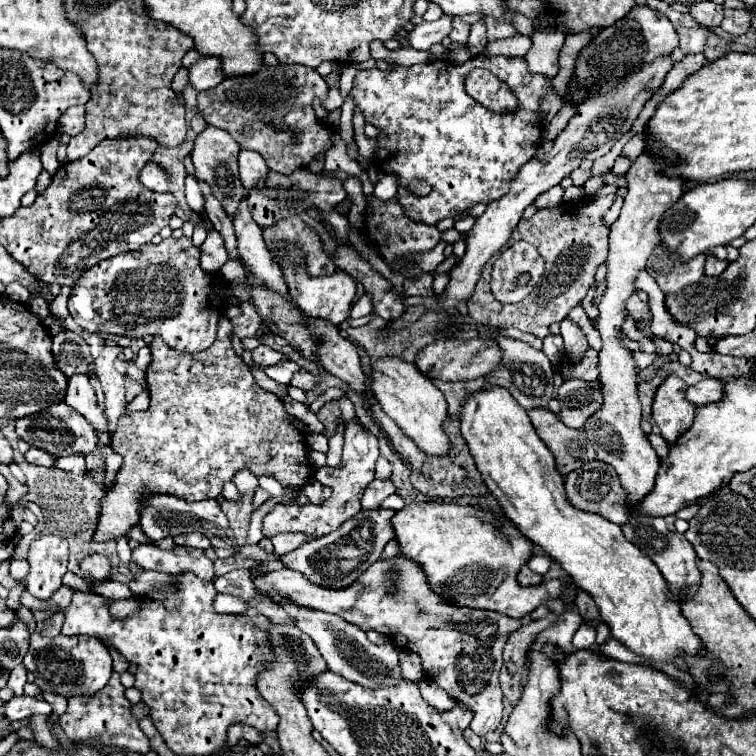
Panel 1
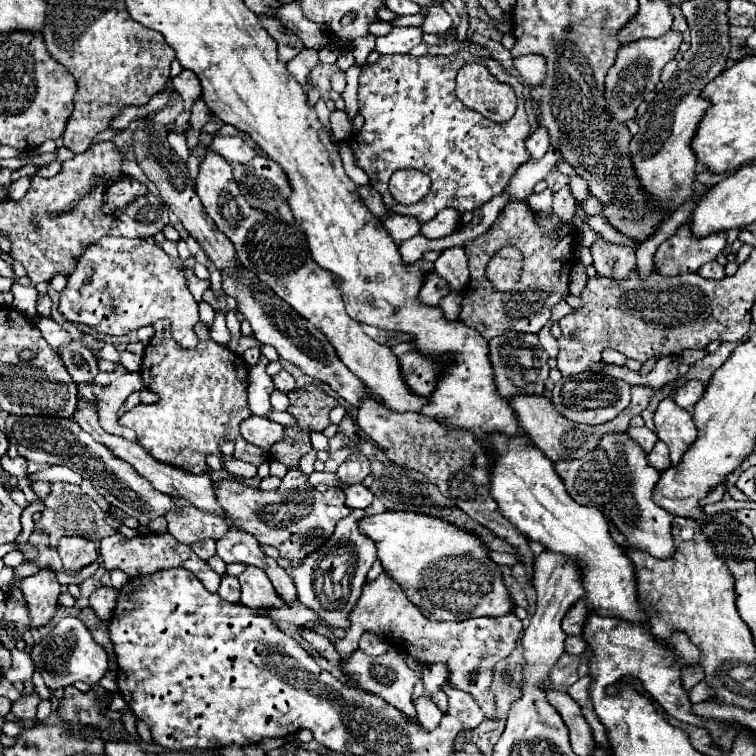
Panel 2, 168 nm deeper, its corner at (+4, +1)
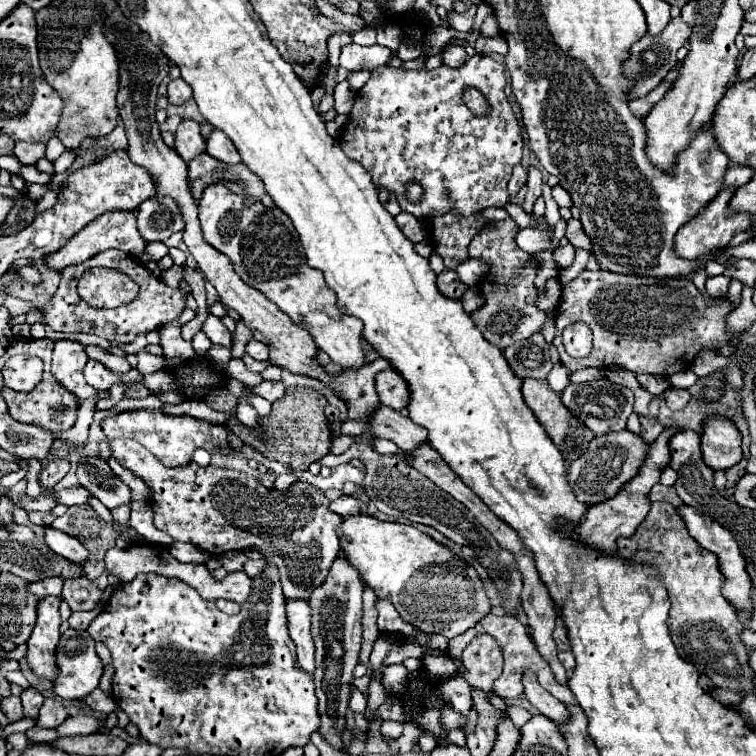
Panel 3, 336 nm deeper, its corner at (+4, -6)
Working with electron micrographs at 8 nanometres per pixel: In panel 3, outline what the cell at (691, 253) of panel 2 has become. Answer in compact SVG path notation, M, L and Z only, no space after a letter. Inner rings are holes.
M727 188L727 190L721 190L717 194L717 198L713 198L713 202L707 202L699 214L695 218L691 218L675 236L675 254L679 258L685 258L685 260L697 260L697 258L703 258L711 252L717 252L717 250L725 250L725 246L729 244L729 240L743 232L749 224L751 224L751 218L749 214L735 214L735 216L729 216L727 214L727 202L729 198L733 196L733 188Z

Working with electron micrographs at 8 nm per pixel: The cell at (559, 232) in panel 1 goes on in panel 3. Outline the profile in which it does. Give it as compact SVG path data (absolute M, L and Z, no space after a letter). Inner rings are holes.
M509 216L505 220L489 222L469 244L469 258L477 258L485 262L489 268L503 268L503 282L499 284L499 276L495 276L489 284L481 286L481 294L485 298L485 304L471 312L471 318L475 326L481 330L481 334L495 346L505 348L519 340L525 340L537 332L543 330L547 314L537 308L537 288L533 284L535 276L539 274L539 262L535 256L523 252L515 244L515 234L519 232L517 222Z

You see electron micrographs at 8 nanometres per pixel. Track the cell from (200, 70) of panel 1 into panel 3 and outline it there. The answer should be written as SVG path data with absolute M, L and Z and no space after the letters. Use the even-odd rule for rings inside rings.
M177 78L167 84L167 98L171 104L185 104L187 100L193 98L193 90L185 80Z

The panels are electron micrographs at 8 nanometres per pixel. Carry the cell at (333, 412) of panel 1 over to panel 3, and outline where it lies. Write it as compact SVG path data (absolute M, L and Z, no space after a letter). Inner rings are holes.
M221 388L217 392L209 394L209 400L205 400L213 410L223 410L229 412L231 418L227 422L229 430L239 436L245 444L257 448L263 456L267 456L269 460L277 460L293 470L307 470L309 464L317 462L321 456L325 456L329 452L331 446L331 430L329 430L329 422L325 418L325 406L327 406L327 398L313 390L313 388L287 388L285 396L279 398L277 402L273 402L273 410L267 418L259 418L261 428L267 432L265 438L255 438L247 426L243 426L237 418L235 418L235 408L237 408L237 400L227 392L227 388Z

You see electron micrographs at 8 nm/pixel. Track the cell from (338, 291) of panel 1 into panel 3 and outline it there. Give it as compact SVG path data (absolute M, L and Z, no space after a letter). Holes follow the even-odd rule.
M209 184L199 202L199 220L205 240L231 258L241 280L261 290L297 326L305 326L313 334L319 350L343 370L359 370L365 366L365 350L361 346L363 322L337 308L335 292L325 284L323 274L307 264L299 234L287 214L279 208L265 208L255 198L233 194L223 184Z

